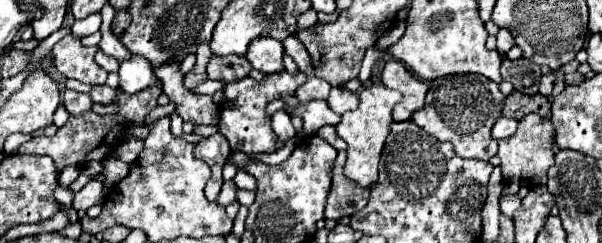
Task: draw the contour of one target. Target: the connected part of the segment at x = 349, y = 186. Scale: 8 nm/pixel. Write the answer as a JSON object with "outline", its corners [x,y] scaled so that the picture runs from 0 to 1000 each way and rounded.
{"outline":[[[561,621],[561,646],[555,663],[555,728],[551,728],[551,778],[542,835],[542,893],[561,909],[568,885],[588,885],[591,868],[605,860],[615,786],[598,778],[588,745],[581,745],[571,720],[571,671],[575,671],[575,621]]]}

